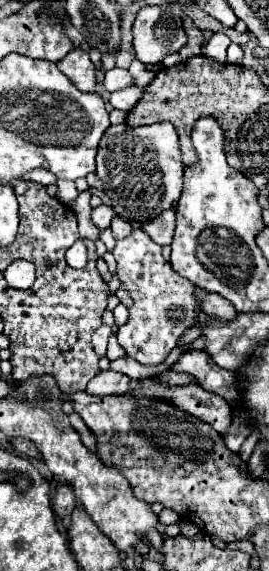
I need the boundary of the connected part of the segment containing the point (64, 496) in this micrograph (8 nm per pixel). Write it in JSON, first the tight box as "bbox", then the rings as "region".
{"bbox":[52,485,76,519],"region":[[[58,485],[58,487],[56,487],[54,501],[52,501],[52,509],[54,509],[54,513],[62,519],[62,517],[70,515],[74,507],[76,507],[76,497],[74,497],[70,485]]]}

